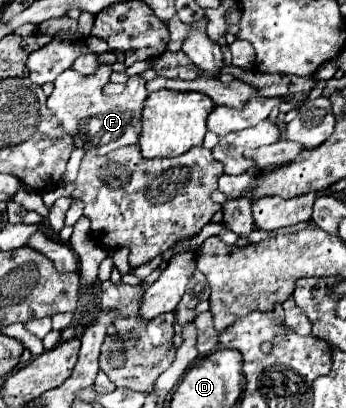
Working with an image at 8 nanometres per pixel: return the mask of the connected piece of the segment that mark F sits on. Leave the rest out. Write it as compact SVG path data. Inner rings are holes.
M73 69L63 71L55 79L55 89L47 99L49 109L55 111L57 119L65 127L67 133L75 139L75 145L85 151L97 151L99 155L111 153L125 145L135 145L137 137L141 135L141 109L145 105L145 97L149 91L145 89L145 79L141 75L129 77L125 91L121 95L103 95L103 85L97 85L95 75L85 77Z

